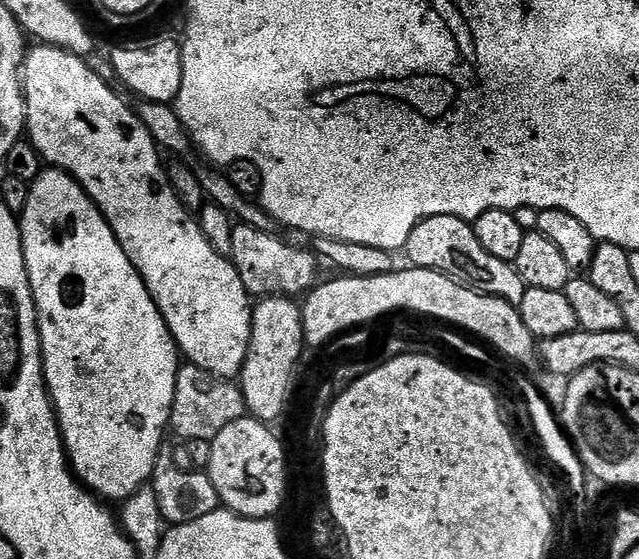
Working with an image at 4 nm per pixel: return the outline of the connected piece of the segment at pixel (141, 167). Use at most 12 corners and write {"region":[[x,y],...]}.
{"region":[[27,50],[29,142],[100,209],[179,352],[233,380],[252,297],[86,62]]}

